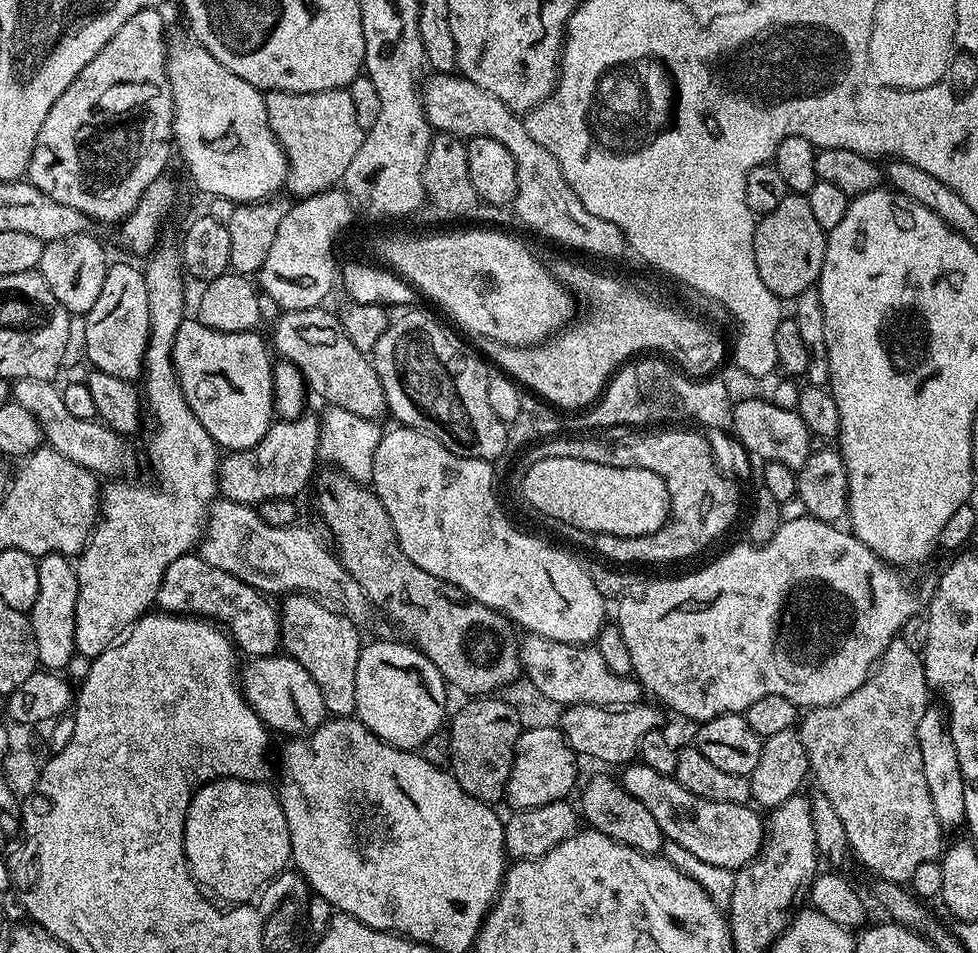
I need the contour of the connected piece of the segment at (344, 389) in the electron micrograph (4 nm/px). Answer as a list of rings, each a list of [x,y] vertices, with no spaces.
[[[327,307],[306,310],[281,311],[274,321],[271,343],[283,359],[299,368],[307,387],[316,391],[331,407],[350,410],[358,418],[379,421],[380,415],[388,412],[386,394],[382,382],[372,365],[369,353],[358,350],[340,324],[335,311],[327,312]]]

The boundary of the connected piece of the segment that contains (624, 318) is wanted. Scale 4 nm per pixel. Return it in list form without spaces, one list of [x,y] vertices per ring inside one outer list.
[[[560,264],[557,268],[554,268],[555,275],[560,277],[563,281],[567,282],[569,291],[574,293],[577,297],[580,296],[582,299],[585,300],[586,303],[592,307],[592,313],[589,314],[588,317],[585,318],[581,324],[576,326],[569,325],[564,329],[561,329],[559,334],[547,339],[542,344],[534,344],[531,346],[517,346],[515,344],[497,344],[495,342],[488,342],[485,343],[482,348],[483,355],[487,357],[489,361],[493,365],[494,363],[497,364],[499,371],[501,373],[507,374],[511,379],[515,380],[517,384],[523,386],[527,389],[528,392],[535,394],[540,400],[547,402],[549,405],[555,406],[557,404],[560,408],[576,408],[572,410],[584,410],[587,409],[589,406],[596,404],[596,402],[601,397],[602,393],[605,390],[605,385],[608,384],[610,377],[620,368],[627,361],[631,361],[633,357],[637,354],[644,354],[647,353],[649,350],[647,348],[653,348],[651,350],[653,353],[656,354],[663,354],[665,357],[671,358],[688,376],[693,378],[708,378],[713,375],[712,372],[715,370],[716,367],[719,366],[720,363],[724,360],[724,340],[722,337],[719,336],[718,333],[715,332],[714,329],[711,328],[708,324],[703,324],[700,320],[695,320],[692,316],[687,316],[684,312],[675,312],[672,308],[663,308],[660,304],[655,304],[654,301],[651,300],[648,296],[643,296],[642,293],[639,292],[636,288],[631,288],[628,284],[623,284],[620,280],[615,280],[612,276],[603,276],[600,272],[595,272],[592,268],[583,268],[582,265],[578,264],[571,268],[571,270],[566,270],[565,266]]]

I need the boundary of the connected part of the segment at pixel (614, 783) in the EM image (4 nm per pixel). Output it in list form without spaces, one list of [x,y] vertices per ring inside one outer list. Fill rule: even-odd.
[[[615,775],[594,777],[585,786],[578,808],[583,819],[584,816],[588,819],[587,827],[591,831],[606,834],[606,838],[614,838],[614,842],[649,854],[659,853],[664,847],[664,835],[658,822],[654,822],[654,817],[650,815],[650,810],[646,810],[646,806],[642,806],[634,794],[626,791]]]

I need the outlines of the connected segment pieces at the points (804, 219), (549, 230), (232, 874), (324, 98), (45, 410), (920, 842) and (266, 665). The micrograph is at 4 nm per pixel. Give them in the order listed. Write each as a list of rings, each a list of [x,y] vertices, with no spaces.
[[[789,194],[774,210],[759,217],[754,230],[754,262],[766,290],[781,298],[795,298],[820,279],[829,237],[810,211],[807,195]]]
[[[432,74],[423,81],[422,99],[424,117],[436,132],[449,132],[452,136],[471,138],[485,136],[494,138],[514,154],[518,170],[518,190],[514,201],[516,216],[528,228],[541,232],[548,240],[557,240],[568,248],[577,248],[580,252],[589,252],[592,256],[601,256],[604,260],[616,260],[623,252],[629,251],[628,239],[624,231],[606,218],[598,218],[582,206],[578,194],[566,182],[562,166],[542,142],[530,138],[527,123],[517,113],[490,94],[482,86],[474,86],[465,76],[459,74]]]
[[[224,777],[218,780],[208,781],[207,784],[197,788],[195,795],[192,796],[191,804],[187,808],[186,826],[183,834],[183,848],[186,850],[188,867],[192,872],[193,879],[207,891],[212,890],[218,897],[222,898],[223,903],[240,905],[253,901],[259,892],[267,887],[267,884],[276,879],[281,872],[285,871],[291,863],[292,847],[290,846],[289,822],[282,810],[280,797],[275,789],[268,788],[268,784],[261,781],[245,780],[243,777]]]
[[[335,88],[310,94],[269,92],[264,101],[270,130],[288,160],[287,191],[292,191],[293,197],[303,198],[337,187],[346,170],[350,170],[365,133],[358,126],[358,114],[354,114],[354,102],[350,102],[347,90]]]
[[[22,378],[15,381],[10,388],[10,396],[18,406],[26,406],[34,418],[38,418],[47,447],[58,450],[70,462],[78,462],[86,470],[95,472],[104,478],[112,478],[123,468],[132,468],[136,464],[136,452],[127,444],[125,437],[113,428],[100,423],[99,419],[87,420],[74,418],[70,410],[62,403],[60,388],[52,380],[39,380],[38,378]]]
[[[897,638],[886,646],[876,667],[854,694],[825,708],[805,711],[798,724],[806,746],[811,779],[816,779],[815,787],[824,792],[834,810],[838,810],[851,855],[857,856],[873,872],[873,877],[893,880],[895,884],[911,881],[914,870],[918,870],[922,862],[936,860],[942,852],[942,829],[926,786],[918,744],[918,724],[929,708],[928,696],[930,689],[924,673],[923,655],[917,649],[915,652],[904,638]]]
[[[287,654],[258,656],[249,659],[247,663],[238,676],[240,687],[248,699],[248,705],[254,710],[254,714],[258,714],[265,728],[273,733],[285,732],[285,737],[288,738],[300,738],[324,723],[324,695],[318,682],[310,678],[306,666]]]

